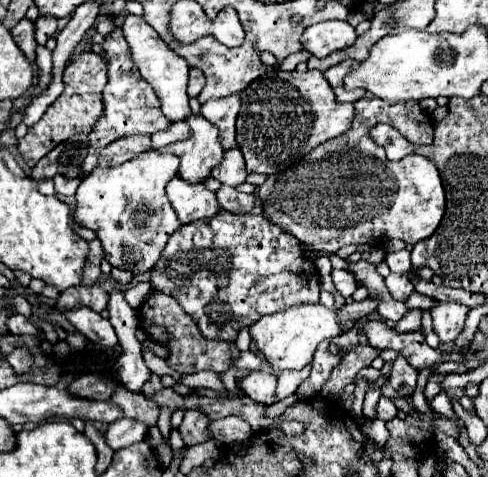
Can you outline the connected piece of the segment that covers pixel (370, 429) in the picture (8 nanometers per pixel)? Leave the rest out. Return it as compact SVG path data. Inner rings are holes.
M382 420L366 422L364 434L366 434L372 442L376 442L376 444L380 444L380 446L384 446L384 444L388 442L388 428L386 428L386 422L382 422Z

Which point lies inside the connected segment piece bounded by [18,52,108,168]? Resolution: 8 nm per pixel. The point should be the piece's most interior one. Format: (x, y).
(80, 105)

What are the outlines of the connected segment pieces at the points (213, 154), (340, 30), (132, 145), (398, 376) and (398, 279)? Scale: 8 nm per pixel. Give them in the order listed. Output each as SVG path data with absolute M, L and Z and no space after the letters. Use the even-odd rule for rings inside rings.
M190 114L186 118L186 124L192 128L190 138L174 142L160 150L176 154L180 158L180 178L188 182L202 182L210 176L210 170L218 166L220 158L224 156L224 148L220 146L220 132L200 114Z
M324 20L304 30L300 42L304 50L310 50L316 58L328 56L328 52L352 46L356 42L356 28L346 20Z
M132 136L132 138L118 138L116 142L110 142L108 146L104 146L104 152L100 152L98 158L98 166L114 166L114 164L122 164L130 158L134 158L136 154L148 150L152 146L152 140L148 136Z
M398 354L396 360L392 360L392 368L390 368L390 384L398 390L402 390L402 394L410 396L414 392L416 386L416 378L418 378L418 370L414 370L408 360Z
M390 274L386 278L386 286L396 300L406 300L414 292L414 284L408 274Z

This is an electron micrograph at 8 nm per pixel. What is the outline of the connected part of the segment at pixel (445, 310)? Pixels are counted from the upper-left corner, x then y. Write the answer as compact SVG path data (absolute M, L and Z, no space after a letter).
M454 300L436 302L430 314L434 320L434 332L438 334L440 342L450 342L450 340L456 340L458 334L464 330L468 306Z

